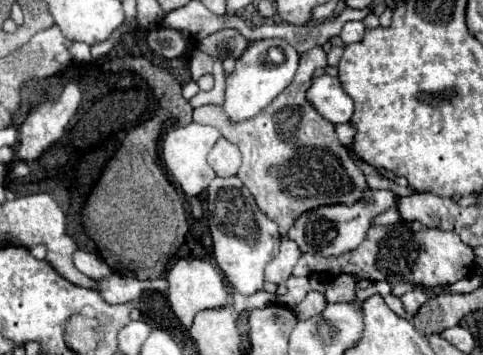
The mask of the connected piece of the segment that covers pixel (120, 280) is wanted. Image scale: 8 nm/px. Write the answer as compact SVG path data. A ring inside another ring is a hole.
M111 275L105 279L97 279L97 293L111 305L136 301L144 290L150 289L164 294L168 287L168 281L165 278L161 281L137 281L129 276Z

